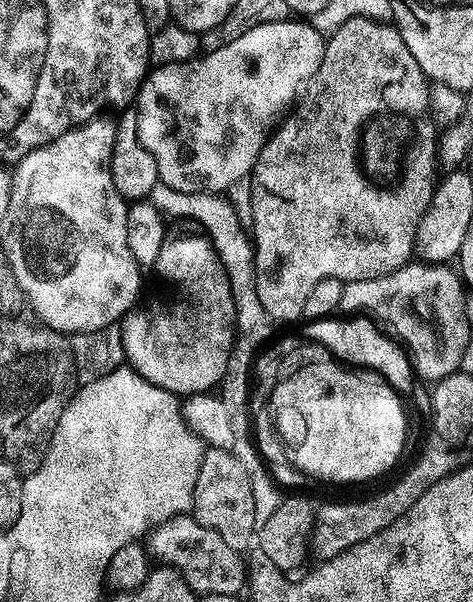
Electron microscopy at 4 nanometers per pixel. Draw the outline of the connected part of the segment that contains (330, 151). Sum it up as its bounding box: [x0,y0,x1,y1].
[250,16,438,321]

